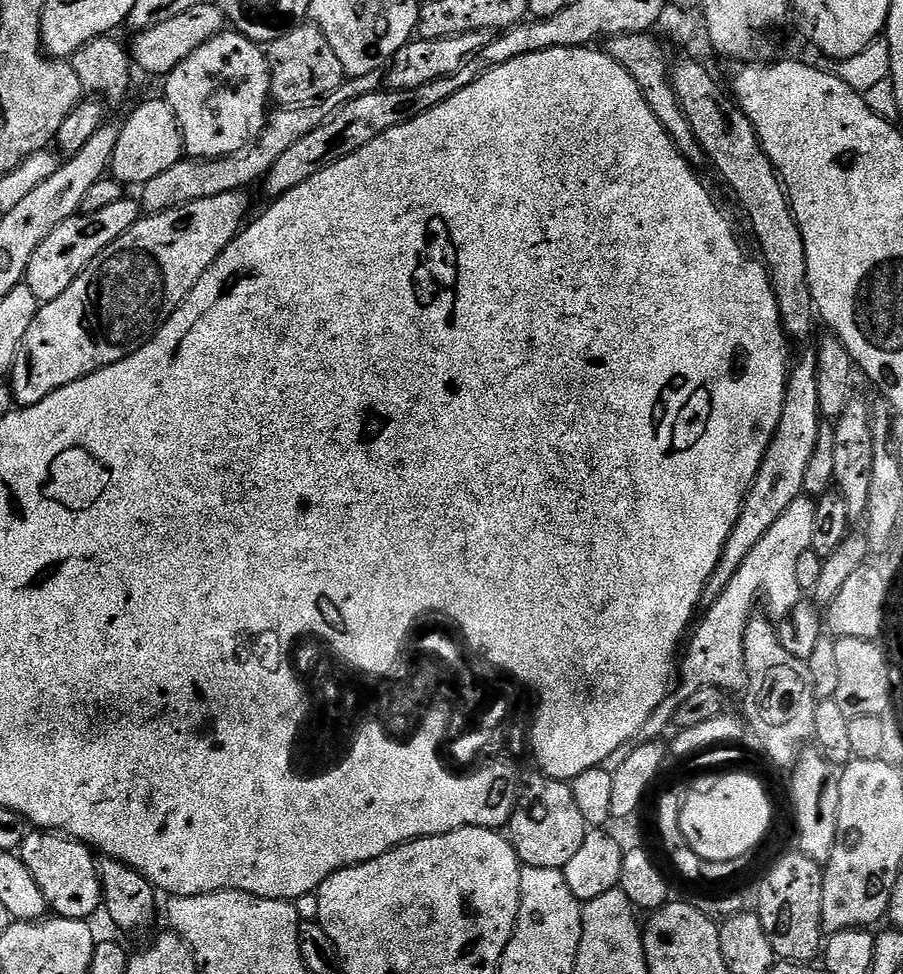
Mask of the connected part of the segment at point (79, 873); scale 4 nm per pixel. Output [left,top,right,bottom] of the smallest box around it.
[18,830,104,921]

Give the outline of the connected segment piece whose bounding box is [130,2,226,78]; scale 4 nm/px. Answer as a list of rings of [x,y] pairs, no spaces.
[[[197,2],[194,6],[190,6],[190,10],[174,18],[166,18],[166,22],[158,22],[151,28],[137,31],[132,44],[130,43],[130,56],[135,67],[137,64],[142,71],[164,78],[174,70],[174,66],[178,66],[178,62],[188,58],[202,42],[209,41],[210,38],[225,31],[225,28],[224,15],[215,2],[208,2],[208,4]]]

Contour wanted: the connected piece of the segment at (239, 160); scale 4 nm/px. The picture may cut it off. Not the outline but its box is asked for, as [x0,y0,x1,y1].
[138,71,386,214]

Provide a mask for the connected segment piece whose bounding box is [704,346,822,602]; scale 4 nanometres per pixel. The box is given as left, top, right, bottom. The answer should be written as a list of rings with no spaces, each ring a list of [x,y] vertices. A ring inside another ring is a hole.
[[[810,346],[800,357],[795,357],[786,382],[786,398],[782,402],[782,418],[778,418],[778,430],[766,450],[766,458],[762,458],[762,466],[750,486],[744,499],[742,510],[738,514],[738,522],[734,522],[734,530],[730,530],[730,538],[726,538],[726,546],[722,550],[722,558],[710,574],[708,584],[704,587],[704,600],[711,602],[722,594],[730,580],[737,574],[738,568],[746,557],[758,545],[770,526],[782,517],[786,508],[798,497],[805,495],[804,479],[806,466],[810,466],[810,457],[817,445],[818,430],[822,423],[818,406],[818,358],[816,348]]]

